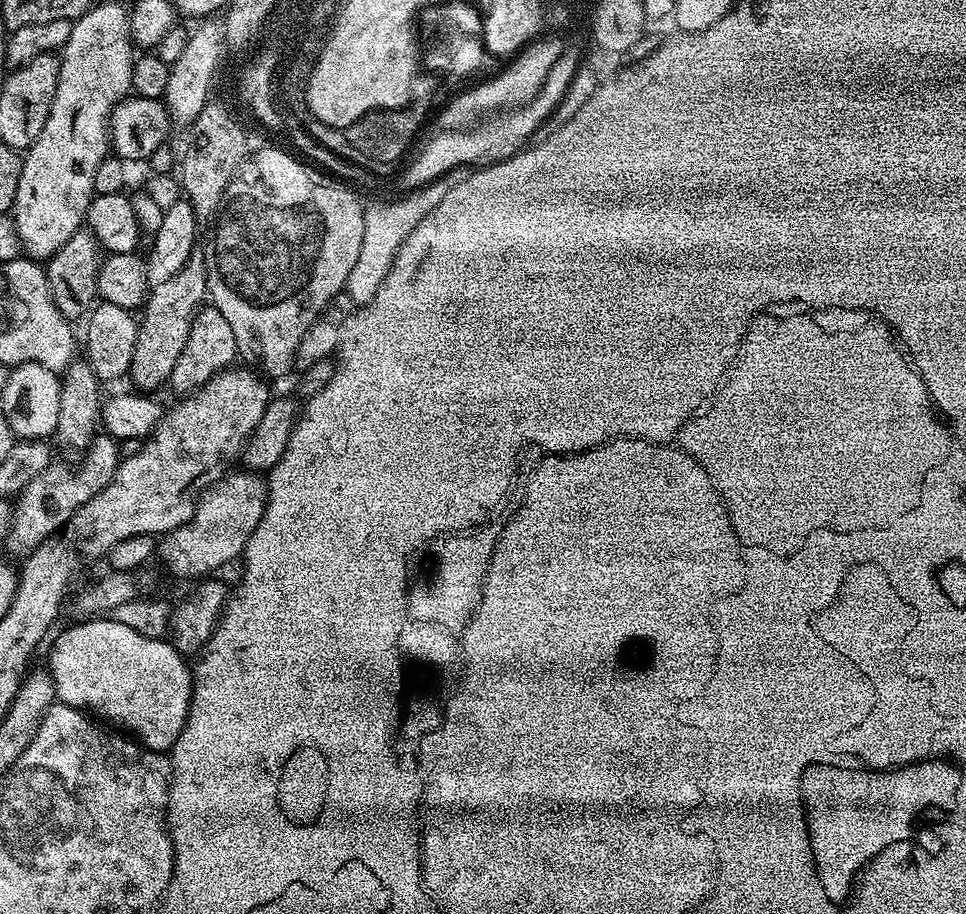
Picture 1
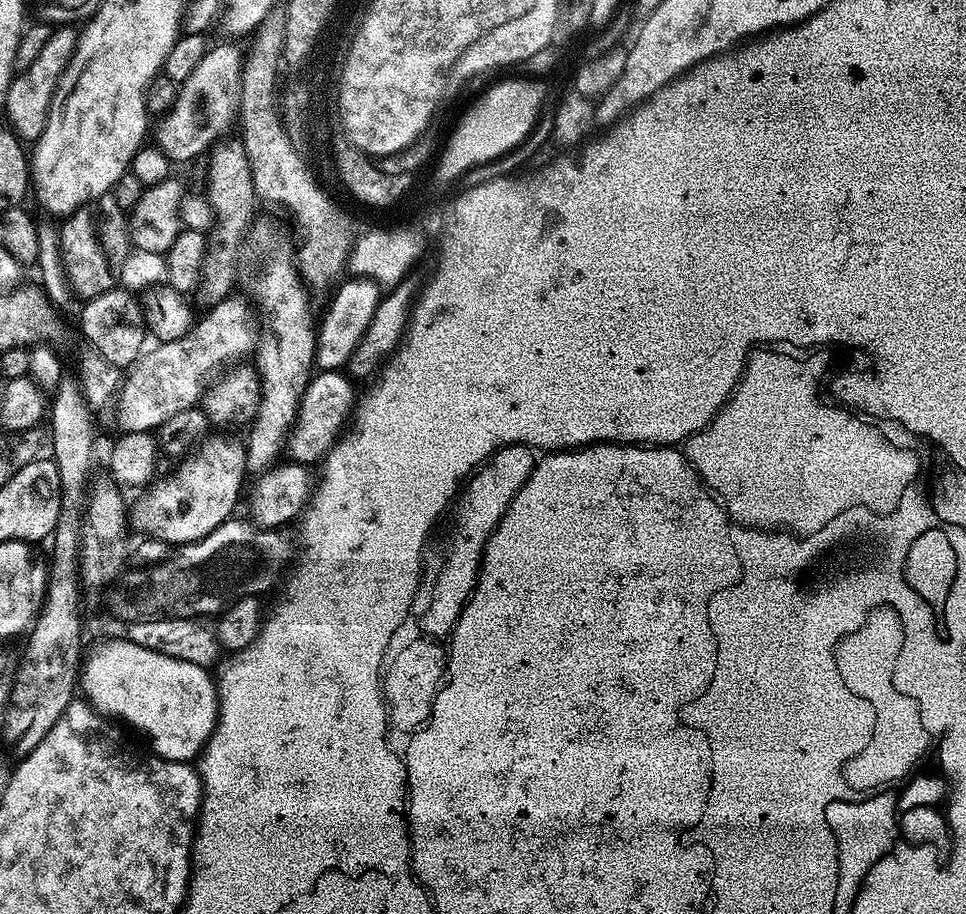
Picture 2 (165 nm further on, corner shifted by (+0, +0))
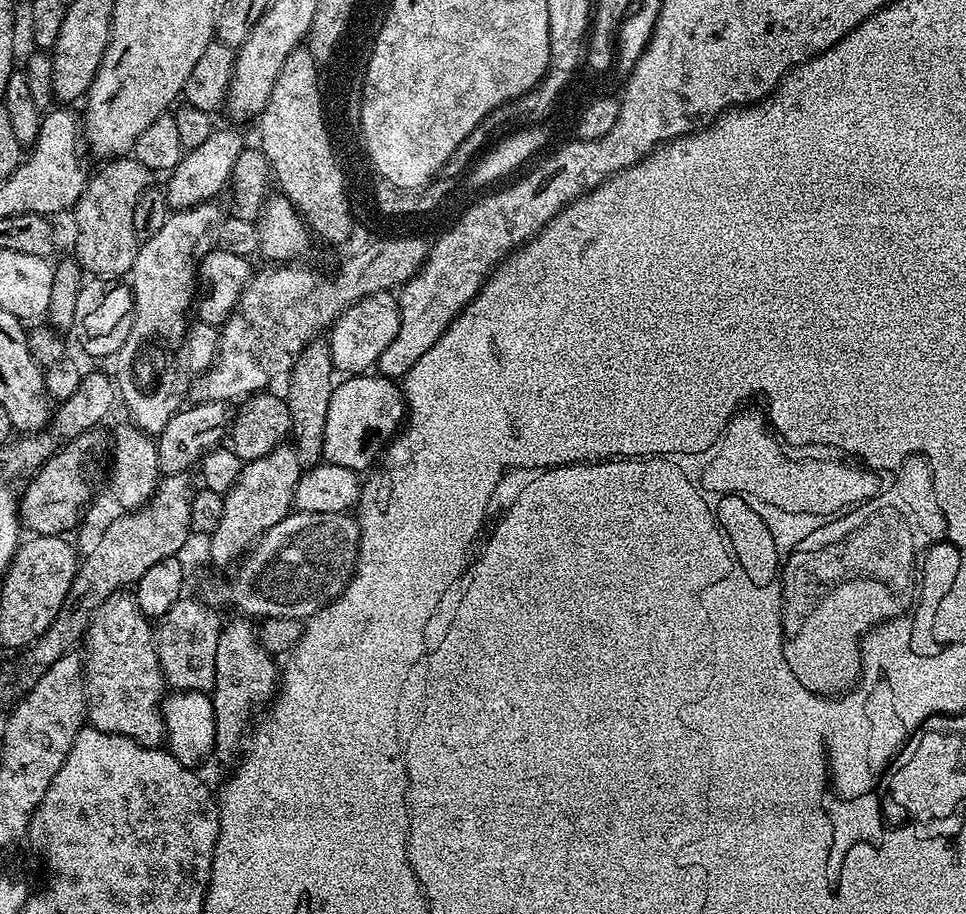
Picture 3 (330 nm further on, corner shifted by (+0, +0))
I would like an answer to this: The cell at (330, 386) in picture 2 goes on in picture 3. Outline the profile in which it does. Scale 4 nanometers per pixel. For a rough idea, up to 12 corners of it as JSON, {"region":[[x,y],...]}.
{"region":[[381,374],[335,385],[323,459],[363,473],[405,423]]}

